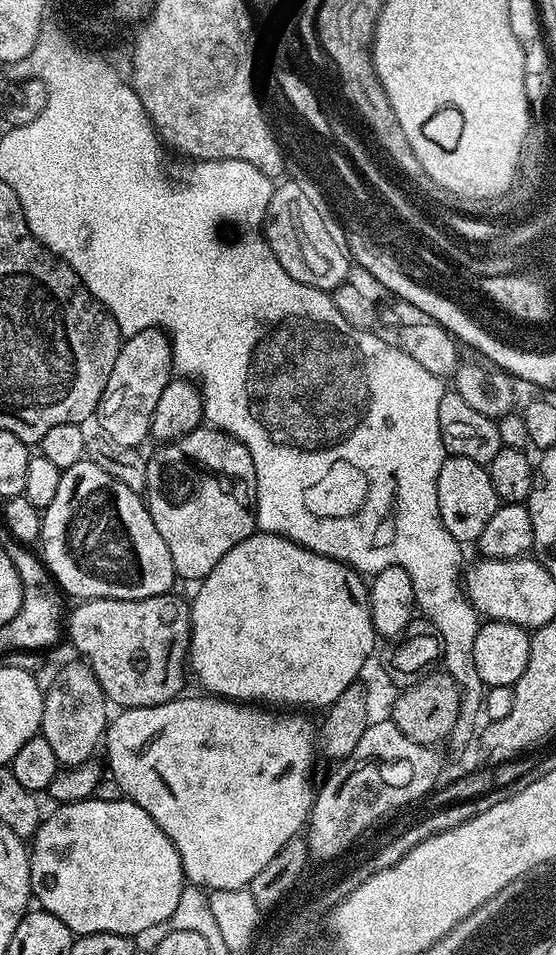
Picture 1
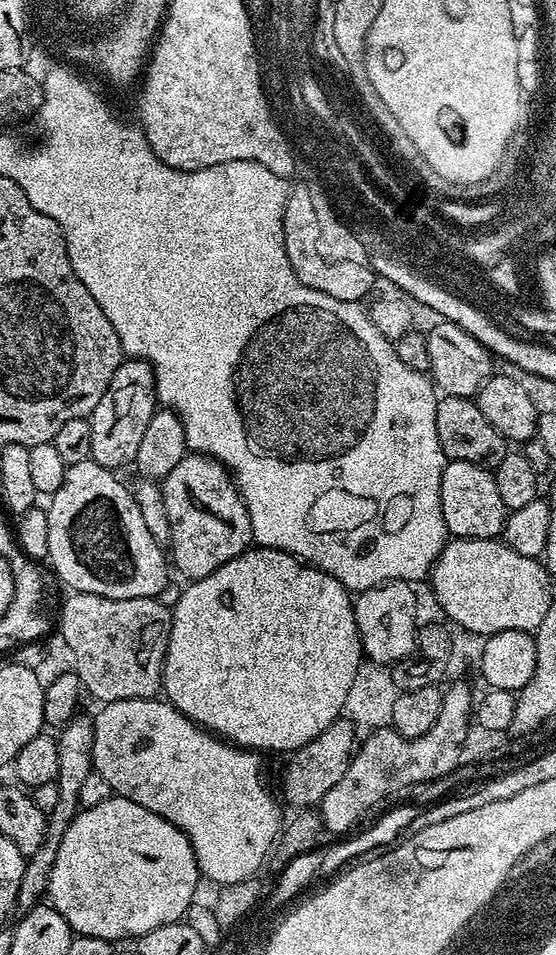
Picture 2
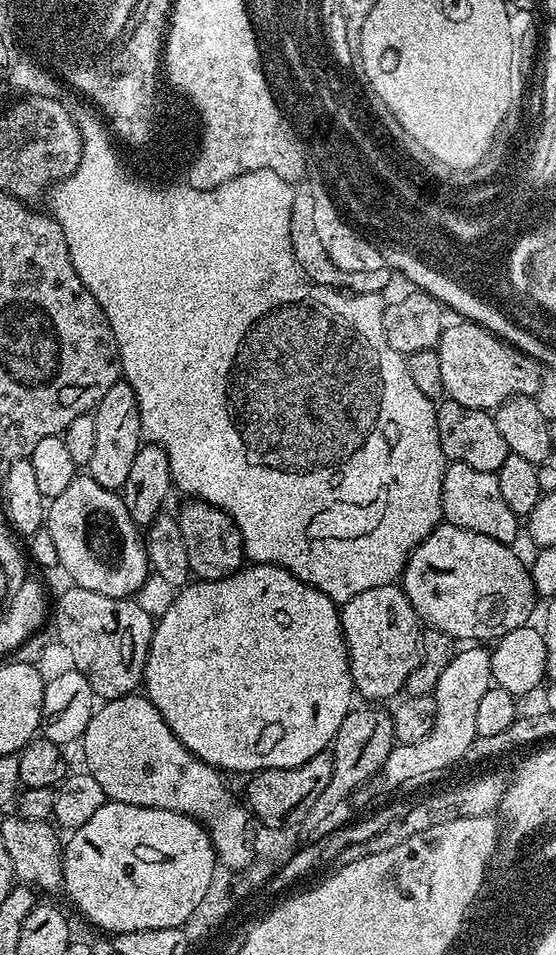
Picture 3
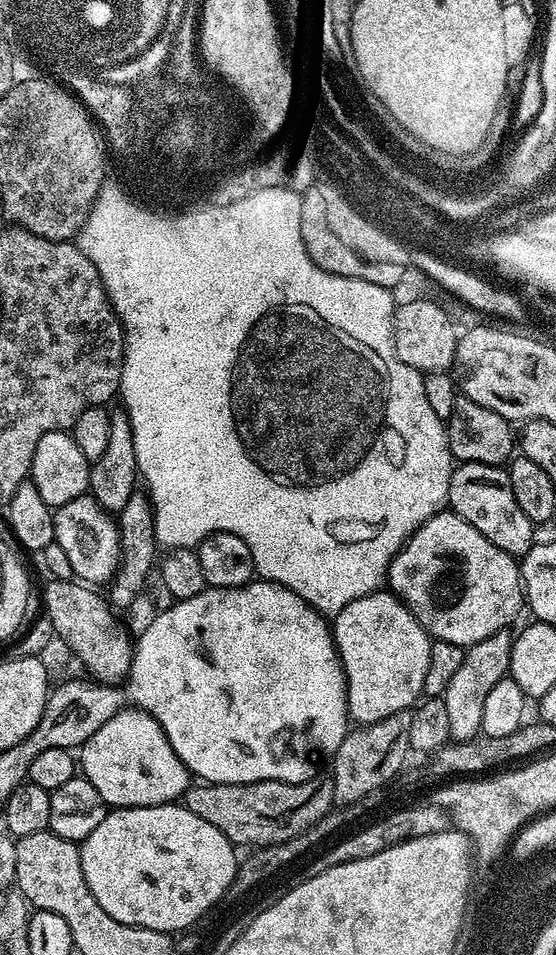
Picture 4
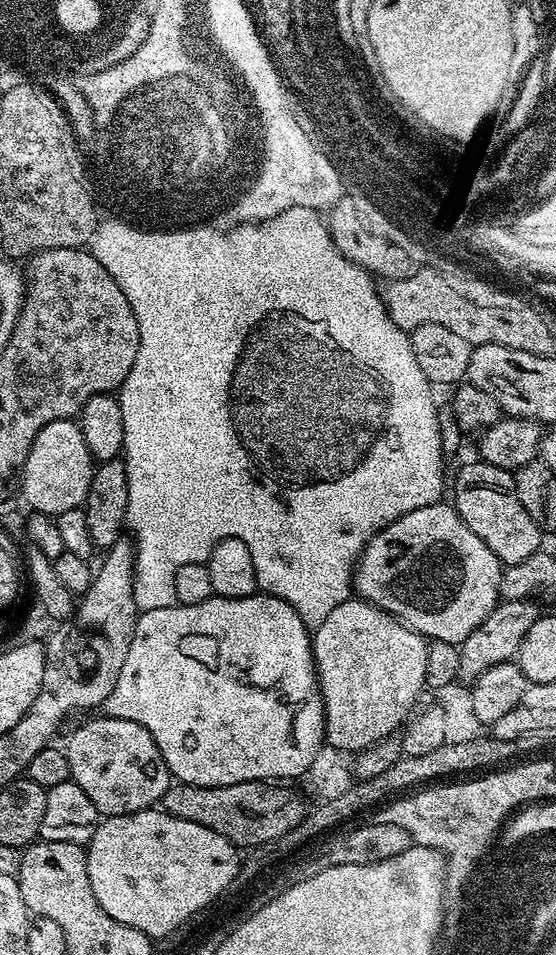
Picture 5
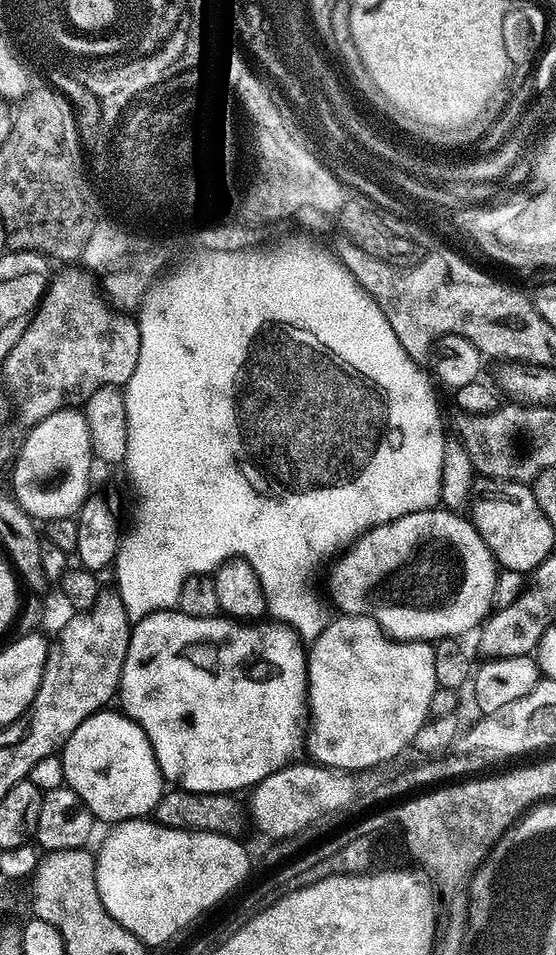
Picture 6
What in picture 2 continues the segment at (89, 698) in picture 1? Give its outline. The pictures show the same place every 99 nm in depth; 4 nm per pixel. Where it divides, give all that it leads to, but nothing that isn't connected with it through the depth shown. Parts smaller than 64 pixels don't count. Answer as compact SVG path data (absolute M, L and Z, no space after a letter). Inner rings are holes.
M80 714L59 729L56 736L58 742L58 778L56 782L60 786L60 805L53 812L47 813L48 829L44 835L42 846L38 846L38 850L34 850L34 854L24 861L22 886L18 886L18 898L16 899L16 908L21 913L30 911L48 895L50 870L54 870L54 858L58 858L58 845L62 842L62 834L66 834L66 826L70 826L70 822L78 811L78 797L82 782L86 782L86 778L90 778L90 774L94 771L92 766L94 730L92 726L93 721L89 717L87 720Z

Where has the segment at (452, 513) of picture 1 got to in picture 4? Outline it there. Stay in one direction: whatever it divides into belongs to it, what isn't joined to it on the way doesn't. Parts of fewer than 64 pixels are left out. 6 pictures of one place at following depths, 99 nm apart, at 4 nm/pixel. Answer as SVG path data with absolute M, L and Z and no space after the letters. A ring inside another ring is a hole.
M482 462L457 463L452 470L452 477L448 482L447 507L458 514L478 534L482 534L498 550L517 558L523 558L531 549L534 543L532 531L534 525L516 502L509 488L508 473L503 467L495 464L483 464Z

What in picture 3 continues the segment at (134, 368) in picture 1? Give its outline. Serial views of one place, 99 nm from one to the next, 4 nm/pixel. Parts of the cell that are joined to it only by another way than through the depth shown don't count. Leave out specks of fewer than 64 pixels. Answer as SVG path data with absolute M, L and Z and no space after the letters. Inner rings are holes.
M117 380L114 386L110 386L110 390L106 390L106 394L102 394L102 402L98 402L94 409L94 427L94 455L86 466L87 475L92 476L100 486L123 489L130 474L130 466L134 466L134 458L142 443L138 398L127 380Z

